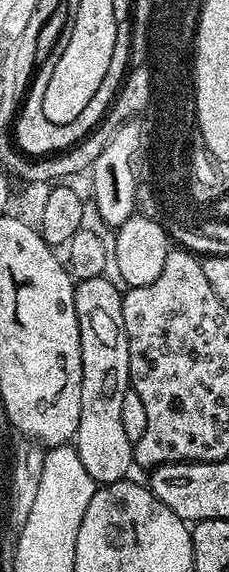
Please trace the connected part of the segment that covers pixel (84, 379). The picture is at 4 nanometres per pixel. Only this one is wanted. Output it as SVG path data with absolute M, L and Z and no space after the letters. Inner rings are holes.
M107 277L78 280L75 283L75 312L79 322L81 345L81 417L73 443L79 452L81 465L85 465L89 477L93 477L96 484L120 483L132 474L130 471L133 471L133 445L129 437L125 437L125 429L121 422L121 405L125 402L125 393L129 389L131 370L120 288L115 288Z

